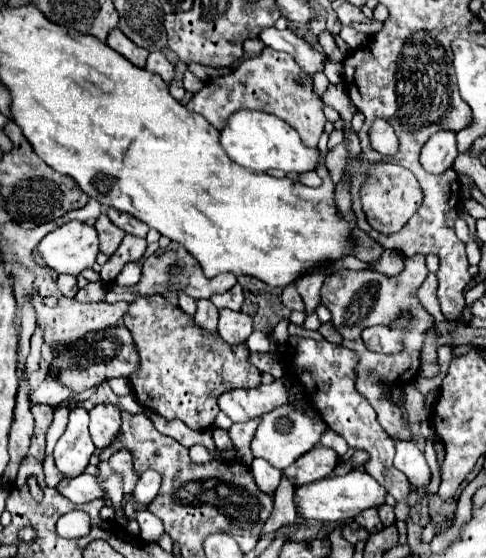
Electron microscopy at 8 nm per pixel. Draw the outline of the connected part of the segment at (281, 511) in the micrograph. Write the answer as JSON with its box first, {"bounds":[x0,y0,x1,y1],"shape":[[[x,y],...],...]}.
{"bounds":[261,477,297,535],"shape":[[[283,477],[279,487],[277,487],[277,493],[275,493],[273,513],[269,515],[269,521],[263,525],[261,535],[273,533],[273,531],[281,529],[283,525],[289,525],[297,517],[297,507],[293,503],[293,493],[295,493],[293,485]]]}

